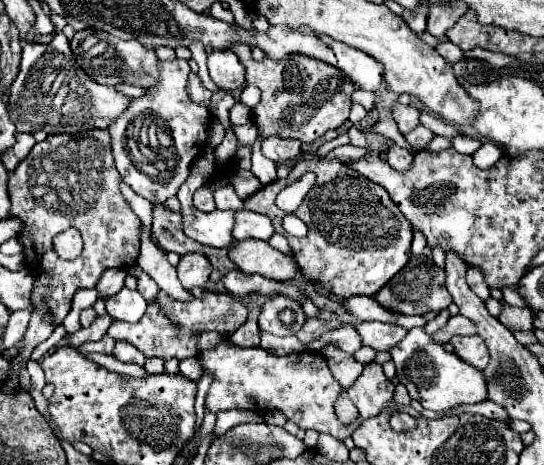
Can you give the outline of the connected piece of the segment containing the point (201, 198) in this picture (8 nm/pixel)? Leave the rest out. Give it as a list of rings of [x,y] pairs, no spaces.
[[[200,188],[194,192],[194,206],[202,212],[212,212],[216,210],[214,198],[212,198],[212,190],[210,188]]]

